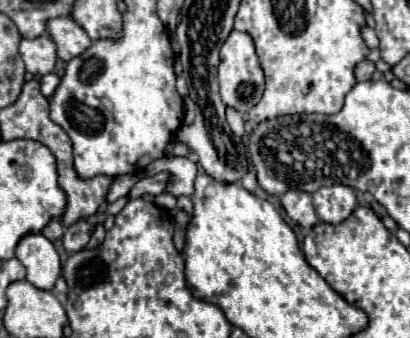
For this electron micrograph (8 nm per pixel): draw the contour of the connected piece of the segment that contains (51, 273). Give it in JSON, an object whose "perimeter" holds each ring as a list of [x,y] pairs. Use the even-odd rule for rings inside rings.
{"perimeter":[[[28,232],[16,246],[16,258],[26,268],[26,280],[36,288],[52,290],[62,272],[60,256],[54,244],[42,232]]]}

